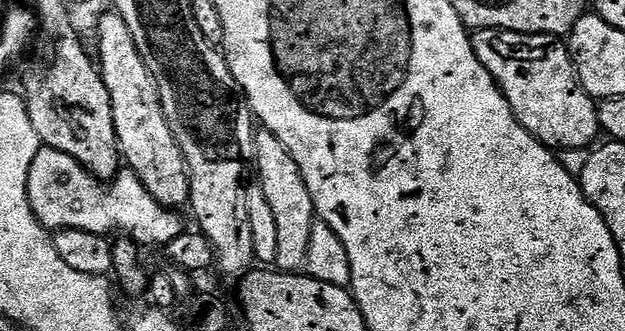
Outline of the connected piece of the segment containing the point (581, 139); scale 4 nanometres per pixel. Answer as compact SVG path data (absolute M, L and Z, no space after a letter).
M477 28L471 38L478 62L494 78L518 122L538 142L553 150L591 149L597 143L596 136L601 135L600 110L597 101L580 84L572 54L563 39L501 28Z

